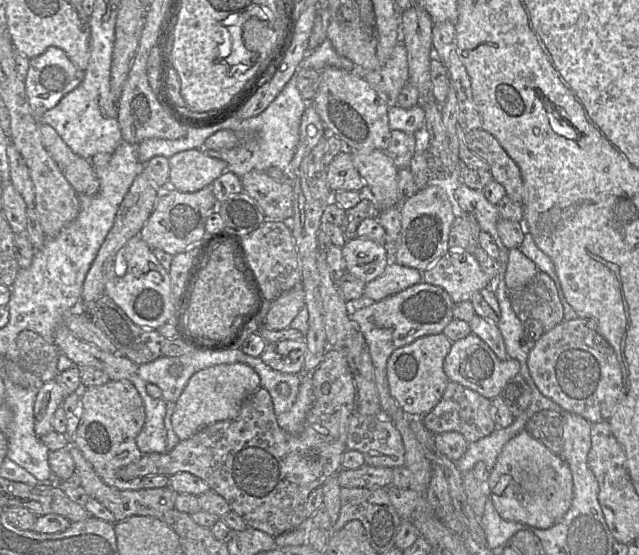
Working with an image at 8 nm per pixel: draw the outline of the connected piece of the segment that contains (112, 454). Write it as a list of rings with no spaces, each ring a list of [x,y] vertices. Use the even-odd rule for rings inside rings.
[[[109,380],[100,386],[82,388],[80,420],[74,443],[70,445],[80,450],[96,474],[108,486],[119,490],[142,489],[141,478],[124,481],[118,477],[118,471],[142,456],[136,444],[136,437],[144,420],[145,410],[142,398],[130,380]]]

